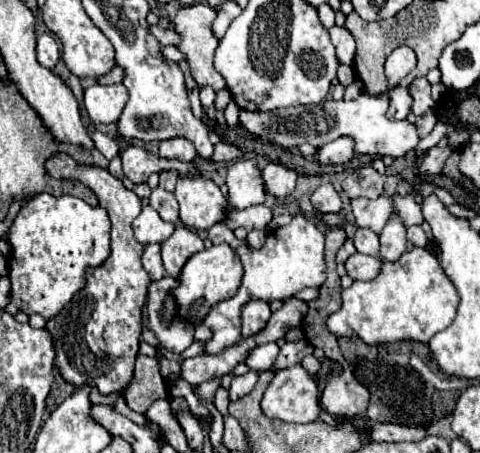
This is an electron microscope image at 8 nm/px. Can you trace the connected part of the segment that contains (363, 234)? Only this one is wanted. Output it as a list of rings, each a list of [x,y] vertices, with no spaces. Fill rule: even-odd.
[[[357,228],[353,240],[355,240],[357,252],[369,254],[369,256],[379,256],[379,236],[375,232],[371,232],[369,228]]]

